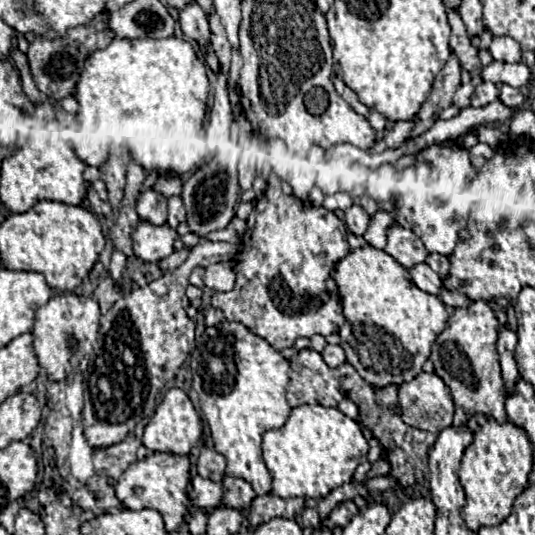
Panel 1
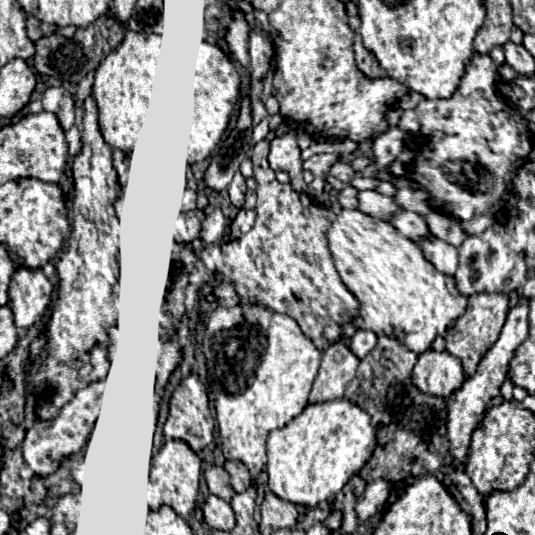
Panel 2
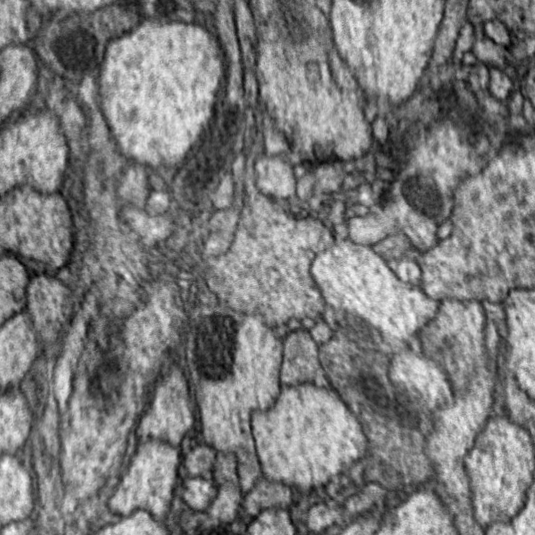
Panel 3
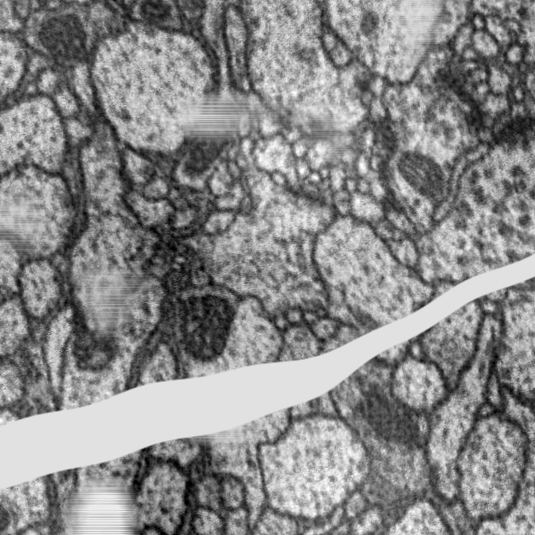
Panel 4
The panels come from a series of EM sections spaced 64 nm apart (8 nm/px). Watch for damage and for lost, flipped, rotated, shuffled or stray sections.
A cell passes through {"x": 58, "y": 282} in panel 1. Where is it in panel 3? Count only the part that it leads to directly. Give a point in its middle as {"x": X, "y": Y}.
{"x": 34, "y": 228}

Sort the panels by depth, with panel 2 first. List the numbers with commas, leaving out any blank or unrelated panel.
2, 4, 3, 1

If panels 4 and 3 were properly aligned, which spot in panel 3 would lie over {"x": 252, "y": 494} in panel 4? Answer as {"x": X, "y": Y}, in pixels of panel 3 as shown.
{"x": 245, "y": 460}

